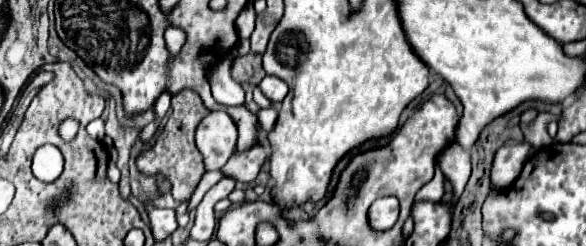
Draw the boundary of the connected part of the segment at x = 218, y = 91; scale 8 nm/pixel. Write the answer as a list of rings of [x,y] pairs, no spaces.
[[[230,52],[230,56],[226,56],[226,60],[218,62],[218,66],[214,66],[210,70],[212,96],[216,98],[218,104],[224,104],[224,106],[242,106],[244,104],[244,90],[230,76],[232,58],[234,58],[234,54]]]

